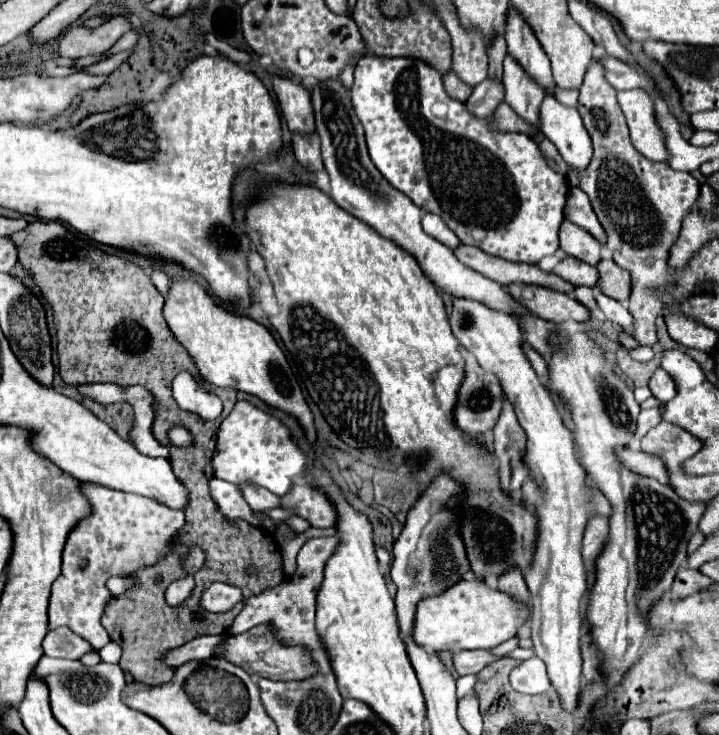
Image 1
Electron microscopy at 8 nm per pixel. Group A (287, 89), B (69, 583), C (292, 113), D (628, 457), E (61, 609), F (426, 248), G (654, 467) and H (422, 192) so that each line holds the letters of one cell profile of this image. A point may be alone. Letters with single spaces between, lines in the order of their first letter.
A C
B E
D G
F
H

